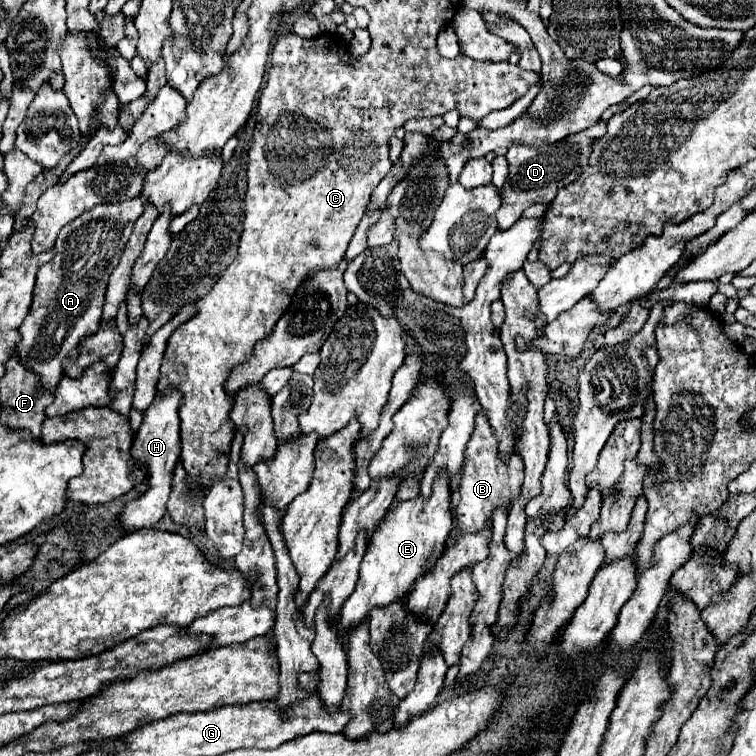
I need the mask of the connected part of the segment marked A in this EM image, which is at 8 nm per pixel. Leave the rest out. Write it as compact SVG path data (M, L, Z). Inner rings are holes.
M141 197L111 205L95 205L61 229L55 241L55 257L39 269L33 305L19 327L21 341L15 347L15 353L25 367L43 377L47 391L55 391L59 379L63 377L63 359L71 357L75 361L77 343L99 329L111 269L117 267L117 259L121 259L121 251L125 249L141 213Z

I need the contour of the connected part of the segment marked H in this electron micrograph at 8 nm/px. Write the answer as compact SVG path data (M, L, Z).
M169 387L169 389L163 391L161 397L155 397L153 403L143 413L143 423L141 423L141 427L137 431L137 437L135 437L135 443L133 443L133 459L137 459L147 469L149 491L145 495L141 495L139 499L131 501L123 509L123 515L121 515L119 521L127 531L153 527L165 515L165 505L167 505L169 491L171 491L173 469L175 469L175 465L179 461L179 453L181 453L179 415L177 415L181 403L183 403L181 391Z

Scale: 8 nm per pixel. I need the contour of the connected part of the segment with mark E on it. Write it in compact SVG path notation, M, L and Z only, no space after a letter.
M445 469L439 471L433 493L429 497L415 497L409 501L399 501L391 505L381 527L373 533L371 543L361 561L361 573L353 595L345 601L339 617L339 625L343 631L367 619L373 607L385 607L401 597L405 597L415 581L425 575L425 571L437 561L437 557L445 549L445 541L453 529L453 513L451 513L451 489L449 489L449 475Z

